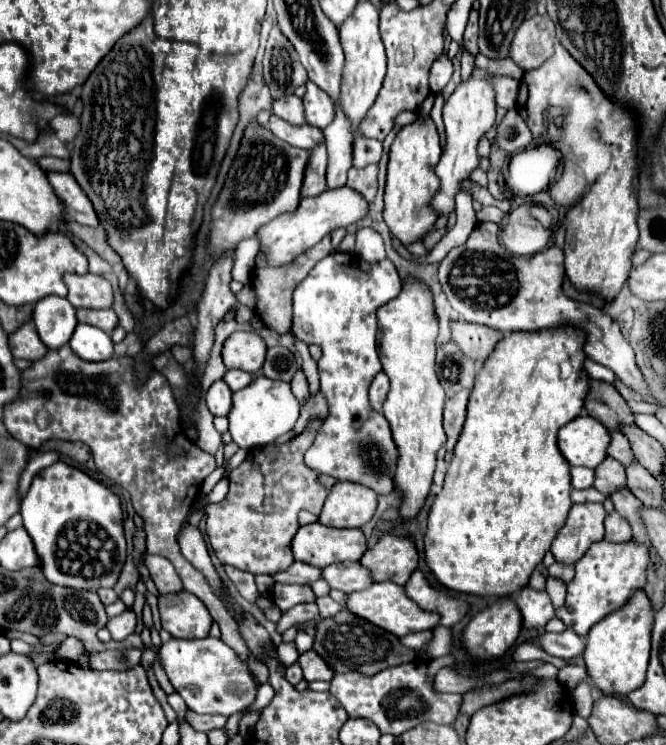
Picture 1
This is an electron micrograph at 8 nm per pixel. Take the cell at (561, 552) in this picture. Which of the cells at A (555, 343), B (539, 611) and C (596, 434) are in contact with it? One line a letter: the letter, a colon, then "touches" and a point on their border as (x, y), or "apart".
A: touches (562, 528)
B: apart
C: apart

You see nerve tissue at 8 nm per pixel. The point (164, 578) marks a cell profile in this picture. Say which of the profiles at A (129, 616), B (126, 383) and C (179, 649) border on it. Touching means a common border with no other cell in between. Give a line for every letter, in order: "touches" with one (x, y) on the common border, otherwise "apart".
A: apart
B: touches (171, 564)
C: apart

